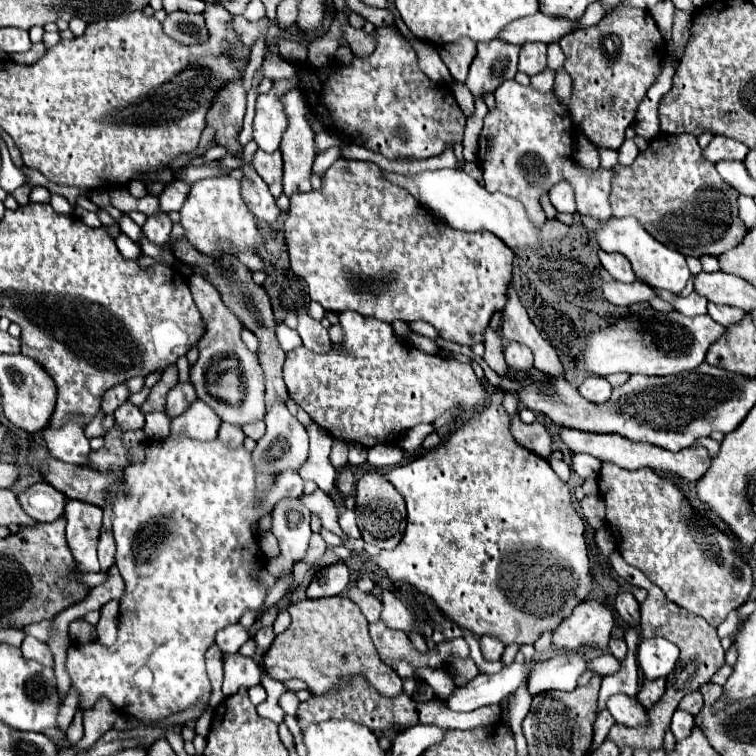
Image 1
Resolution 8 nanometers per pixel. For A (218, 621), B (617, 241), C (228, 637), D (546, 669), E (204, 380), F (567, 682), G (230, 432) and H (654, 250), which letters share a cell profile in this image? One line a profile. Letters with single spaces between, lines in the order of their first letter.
A
B H
C
D F
E
G

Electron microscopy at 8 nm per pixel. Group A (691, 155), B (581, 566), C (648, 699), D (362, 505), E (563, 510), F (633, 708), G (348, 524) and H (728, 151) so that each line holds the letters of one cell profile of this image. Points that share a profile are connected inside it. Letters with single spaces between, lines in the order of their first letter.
A
B E
C
D
F
G
H

